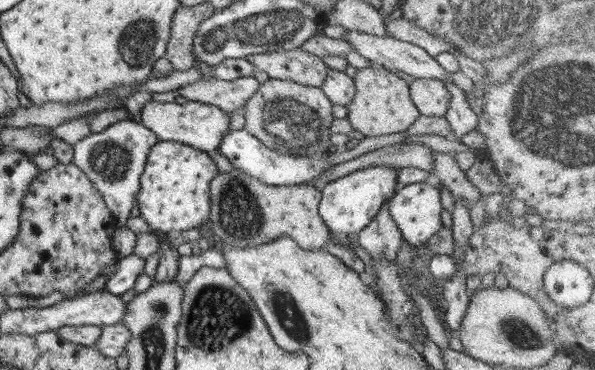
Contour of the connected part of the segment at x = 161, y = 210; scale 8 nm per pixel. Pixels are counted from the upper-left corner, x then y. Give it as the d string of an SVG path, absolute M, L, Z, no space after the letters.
M157 141L152 145L148 149L135 195L139 216L146 221L150 232L177 235L179 232L198 228L200 223L206 223L209 219L209 183L216 172L216 166L206 152L173 141Z

